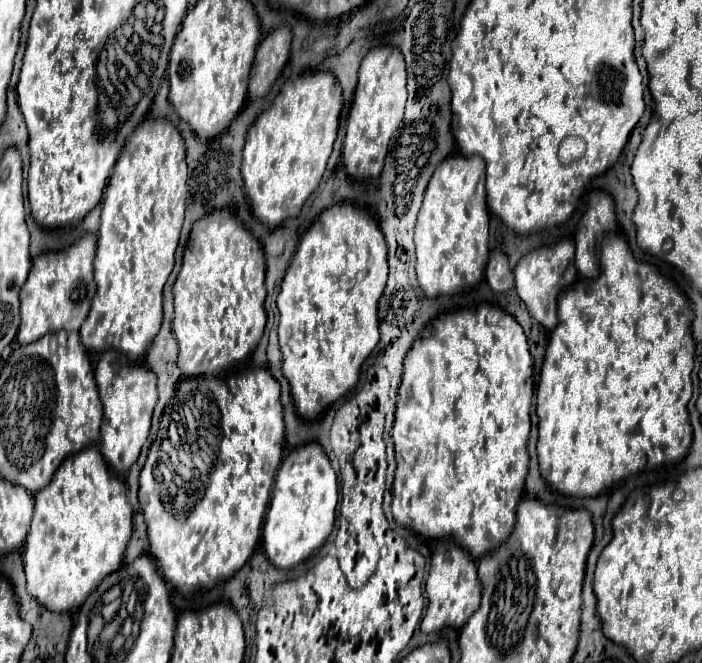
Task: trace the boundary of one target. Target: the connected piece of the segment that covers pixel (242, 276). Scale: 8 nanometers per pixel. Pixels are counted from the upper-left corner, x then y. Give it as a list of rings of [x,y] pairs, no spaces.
[[[234,205],[214,209],[194,223],[184,249],[182,269],[172,287],[172,331],[180,347],[178,365],[186,377],[220,375],[258,345],[266,325],[264,275],[264,251],[236,217]]]

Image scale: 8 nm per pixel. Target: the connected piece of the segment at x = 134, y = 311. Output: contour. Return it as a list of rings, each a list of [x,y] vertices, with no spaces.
[[[146,117],[122,147],[104,191],[98,251],[94,261],[94,279],[98,291],[92,301],[88,319],[80,329],[82,343],[88,351],[114,349],[128,355],[132,361],[138,361],[144,357],[152,339],[158,335],[158,327],[162,321],[162,287],[172,273],[174,253],[184,223],[184,203],[188,197],[186,181],[186,145],[180,131],[166,119]]]

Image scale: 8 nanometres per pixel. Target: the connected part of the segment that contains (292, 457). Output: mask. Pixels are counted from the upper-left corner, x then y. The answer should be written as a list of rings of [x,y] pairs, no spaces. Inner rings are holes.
[[[306,443],[290,451],[276,473],[270,509],[262,527],[262,543],[268,559],[280,569],[290,569],[304,561],[312,551],[322,547],[334,529],[336,505],[336,473],[324,449],[318,443]]]

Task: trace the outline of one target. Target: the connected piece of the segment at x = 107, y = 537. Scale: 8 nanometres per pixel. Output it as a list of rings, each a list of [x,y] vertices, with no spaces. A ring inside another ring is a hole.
[[[96,445],[69,455],[50,485],[34,493],[34,517],[24,543],[28,591],[50,611],[78,609],[98,583],[122,565],[132,535],[126,485],[110,471]]]

